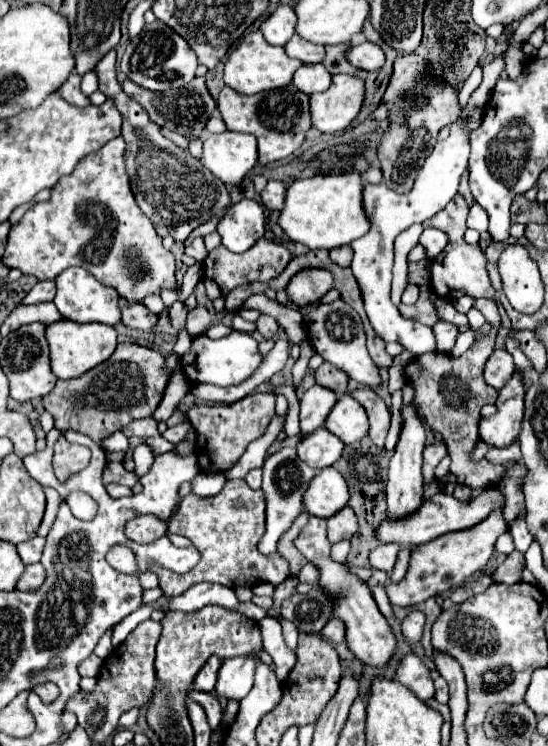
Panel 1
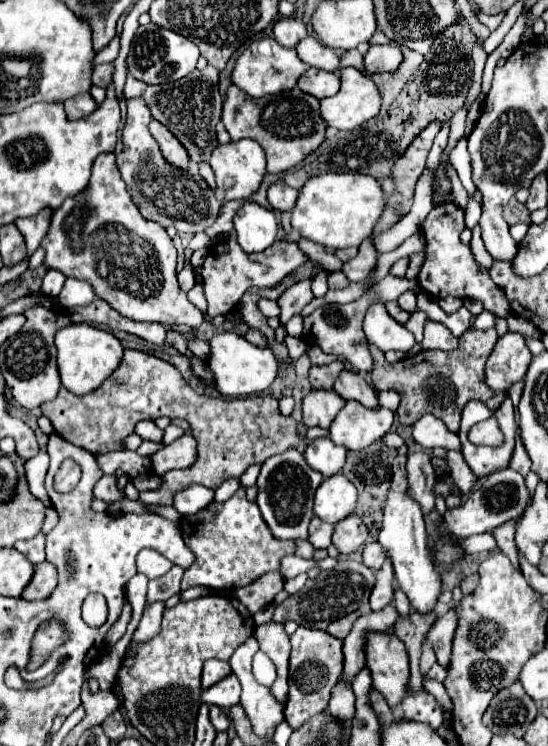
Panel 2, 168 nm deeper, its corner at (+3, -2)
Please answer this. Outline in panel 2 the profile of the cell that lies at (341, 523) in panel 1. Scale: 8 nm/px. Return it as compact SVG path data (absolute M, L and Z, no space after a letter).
M350 515L334 525L332 545L340 553L348 555L348 553L354 553L356 549L360 549L366 543L366 537L368 537L368 529L362 523L362 519L358 515Z

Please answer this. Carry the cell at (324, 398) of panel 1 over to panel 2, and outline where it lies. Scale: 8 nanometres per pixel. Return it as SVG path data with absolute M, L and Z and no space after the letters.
M312 389L302 399L302 423L306 427L322 427L328 429L332 419L344 407L344 399L334 391L316 391Z

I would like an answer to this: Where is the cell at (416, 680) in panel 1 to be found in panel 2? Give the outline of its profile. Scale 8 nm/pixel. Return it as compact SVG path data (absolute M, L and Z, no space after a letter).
M426 689L410 691L402 699L402 709L404 709L406 719L428 723L432 729L438 729L444 721L444 715L442 715L442 709L440 709L438 701Z

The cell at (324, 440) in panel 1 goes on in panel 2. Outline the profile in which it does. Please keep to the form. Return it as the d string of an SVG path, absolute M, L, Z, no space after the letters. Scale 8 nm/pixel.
M318 437L314 441L308 441L304 459L314 471L320 471L324 477L330 477L342 469L346 461L346 449L330 441L330 437Z

